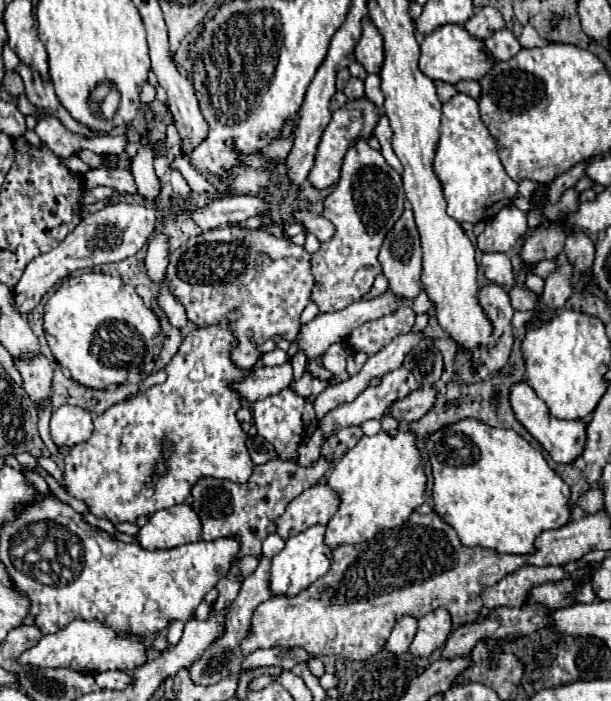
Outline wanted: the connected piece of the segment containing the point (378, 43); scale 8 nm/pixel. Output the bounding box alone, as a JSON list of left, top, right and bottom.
[355,19,383,73]

